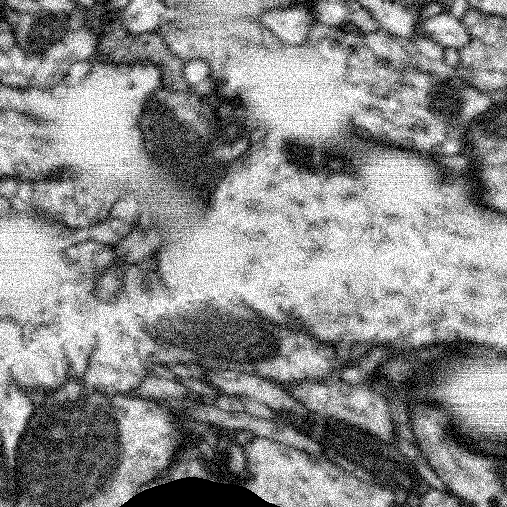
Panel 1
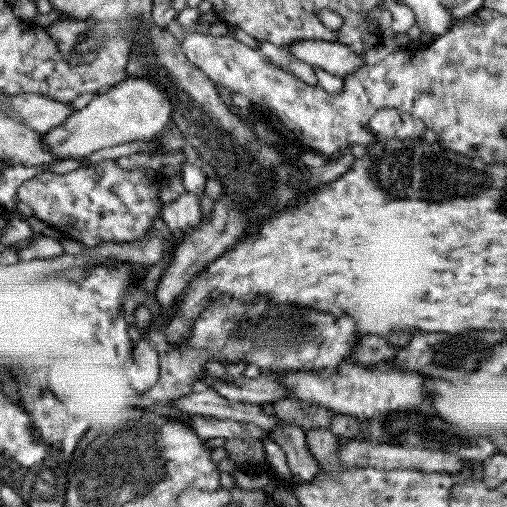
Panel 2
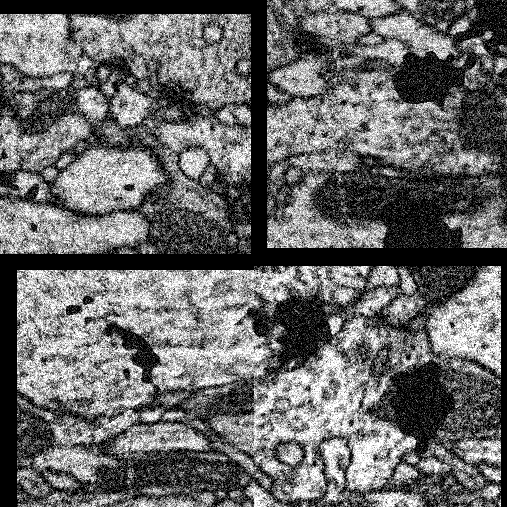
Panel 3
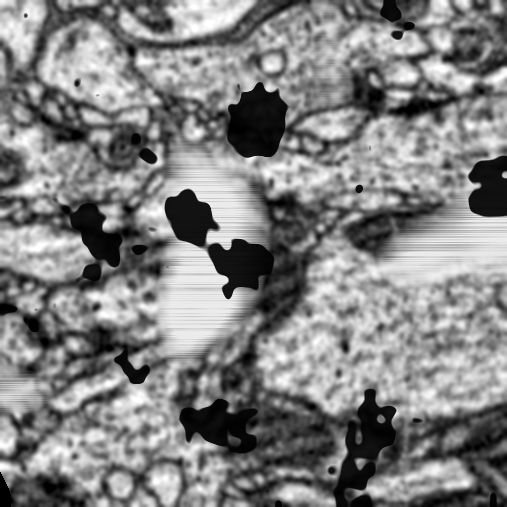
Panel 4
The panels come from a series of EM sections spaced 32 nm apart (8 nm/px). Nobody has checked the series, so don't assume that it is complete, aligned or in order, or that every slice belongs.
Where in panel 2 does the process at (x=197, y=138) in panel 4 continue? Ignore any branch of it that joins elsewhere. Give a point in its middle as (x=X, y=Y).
(x=163, y=13)

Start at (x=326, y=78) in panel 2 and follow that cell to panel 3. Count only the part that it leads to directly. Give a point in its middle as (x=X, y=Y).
(x=275, y=96)

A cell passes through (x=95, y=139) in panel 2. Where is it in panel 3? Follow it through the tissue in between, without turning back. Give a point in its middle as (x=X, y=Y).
(x=110, y=177)

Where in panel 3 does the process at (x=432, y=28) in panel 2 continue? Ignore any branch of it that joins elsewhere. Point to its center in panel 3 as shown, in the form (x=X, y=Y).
(x=432, y=45)

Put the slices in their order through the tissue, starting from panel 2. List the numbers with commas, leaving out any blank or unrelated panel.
2, 4, 1, 3

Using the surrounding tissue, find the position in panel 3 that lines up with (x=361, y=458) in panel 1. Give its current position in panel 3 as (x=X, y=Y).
(x=176, y=475)

